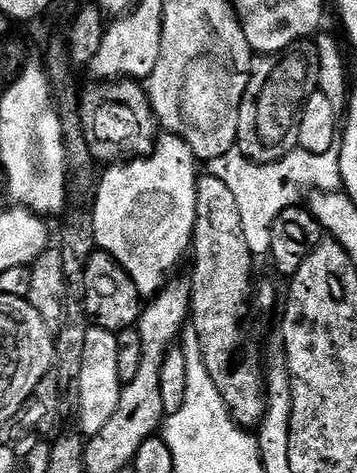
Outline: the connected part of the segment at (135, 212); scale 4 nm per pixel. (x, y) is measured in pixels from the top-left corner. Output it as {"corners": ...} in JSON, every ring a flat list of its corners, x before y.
{"corners":[[167,133,161,134,157,138,156,145,152,152,148,155,142,155,135,159,113,163,107,168,108,171,99,176,96,184,96,201,92,204,92,232,96,238,96,246,99,250,105,251,110,257,114,257,114,261,118,261,118,265,122,265,122,269,126,269,126,273,130,277,130,281,134,281,134,285,138,289,138,293,142,297,151,297,164,286,166,280,173,274,172,270,179,265,189,254,192,246,192,230,196,224,196,180,198,178,198,160,192,154,192,150,184,141,176,135]]}

